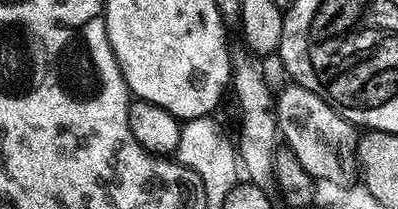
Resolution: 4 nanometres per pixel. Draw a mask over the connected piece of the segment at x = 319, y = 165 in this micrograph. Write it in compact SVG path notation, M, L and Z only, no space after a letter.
M292 82L279 89L274 111L279 135L283 143L302 162L302 166L312 175L313 180L325 180L341 186L347 186L352 179L358 176L358 132L346 118L342 118L329 106L327 100L318 98L310 90L303 88L301 84Z

